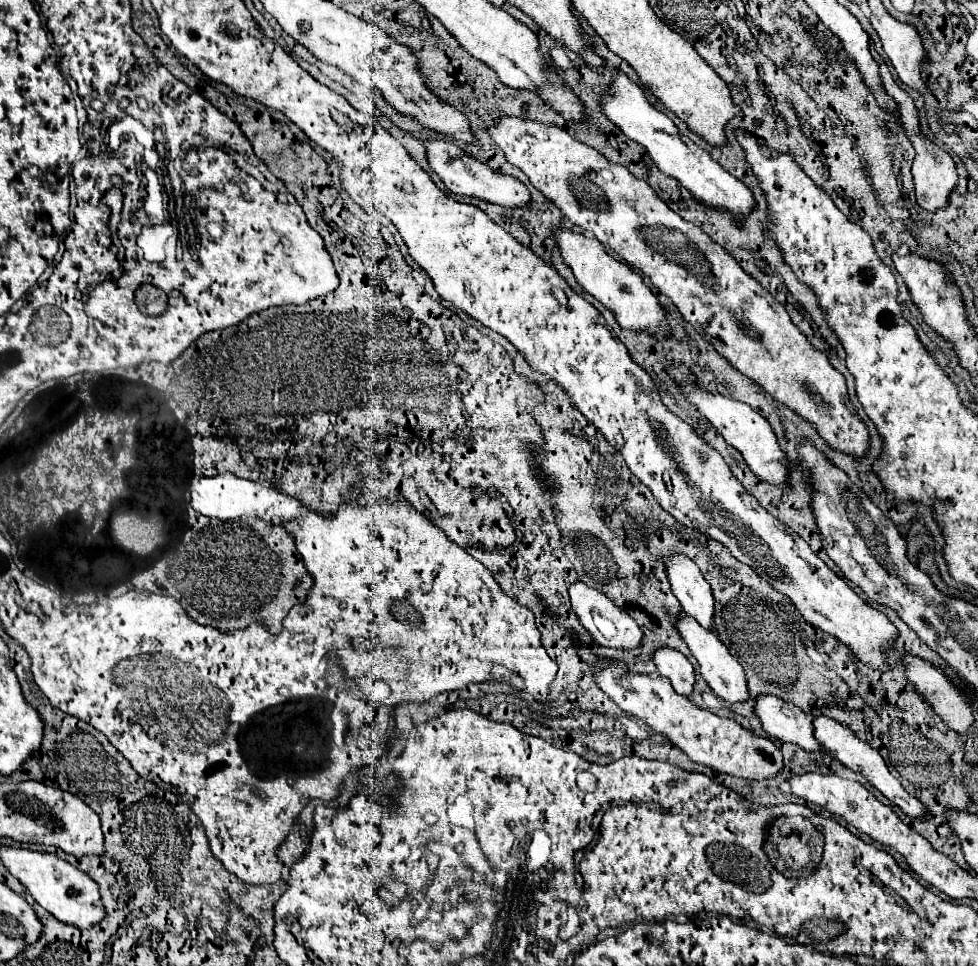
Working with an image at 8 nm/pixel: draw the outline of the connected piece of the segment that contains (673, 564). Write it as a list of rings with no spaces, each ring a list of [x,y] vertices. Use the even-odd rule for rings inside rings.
[[[680,552],[662,556],[662,564],[666,568],[672,594],[678,598],[682,610],[698,620],[698,624],[702,624],[704,628],[712,628],[714,598],[710,584],[704,580],[698,566]]]

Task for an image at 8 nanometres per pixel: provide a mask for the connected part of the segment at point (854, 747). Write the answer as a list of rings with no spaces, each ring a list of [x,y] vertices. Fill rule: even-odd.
[[[818,716],[818,718],[812,718],[812,726],[814,726],[814,738],[824,746],[824,750],[832,756],[832,758],[836,758],[840,764],[844,764],[846,768],[850,768],[850,770],[854,770],[854,772],[860,772],[876,790],[880,790],[892,804],[896,804],[898,808],[902,808],[902,812],[904,814],[908,814],[908,816],[912,816],[912,818],[920,818],[920,816],[924,816],[924,806],[922,806],[922,802],[918,802],[914,796],[910,796],[904,788],[902,788],[902,784],[892,776],[892,772],[888,770],[888,764],[886,764],[886,760],[880,756],[880,752],[878,750],[874,750],[868,742],[864,742],[864,740],[860,740],[858,736],[854,736],[854,732],[846,726],[846,724],[840,724],[840,722],[836,722],[836,720],[832,720],[832,718],[826,718],[826,716]]]

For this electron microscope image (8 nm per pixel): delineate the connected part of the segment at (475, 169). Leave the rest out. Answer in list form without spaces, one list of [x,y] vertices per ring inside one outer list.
[[[420,140],[420,142],[426,148],[430,168],[440,176],[440,180],[446,184],[446,188],[452,194],[476,196],[480,200],[488,200],[488,202],[502,204],[502,206],[520,206],[528,202],[528,188],[520,180],[492,170],[488,164],[472,158],[456,144],[446,142],[446,140]]]

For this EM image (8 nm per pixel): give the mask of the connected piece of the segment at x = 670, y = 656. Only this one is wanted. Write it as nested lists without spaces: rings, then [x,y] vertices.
[[[668,646],[656,648],[652,654],[652,660],[658,668],[658,672],[666,678],[670,678],[674,690],[682,696],[690,696],[694,690],[694,668],[688,662],[688,658]]]

